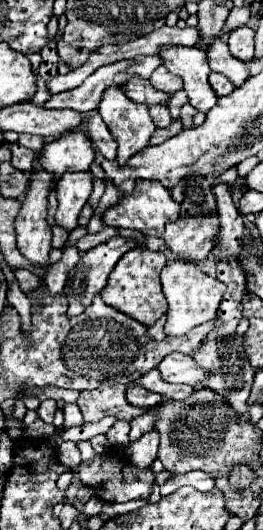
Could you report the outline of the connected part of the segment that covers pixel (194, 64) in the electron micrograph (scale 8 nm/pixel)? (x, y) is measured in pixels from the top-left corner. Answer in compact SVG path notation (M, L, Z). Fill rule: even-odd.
M197 46L163 48L159 54L165 58L163 64L167 66L167 70L183 78L185 92L189 94L189 104L207 114L219 100L207 80L211 72L211 68L207 66L207 54Z

